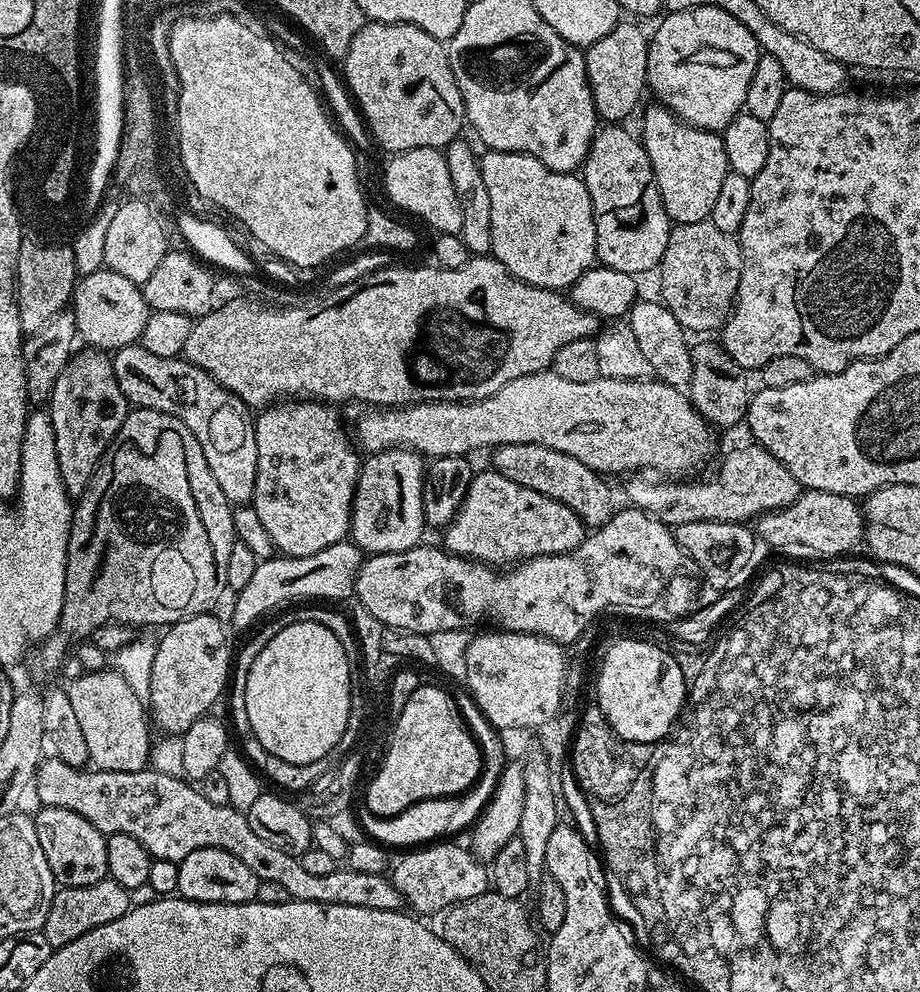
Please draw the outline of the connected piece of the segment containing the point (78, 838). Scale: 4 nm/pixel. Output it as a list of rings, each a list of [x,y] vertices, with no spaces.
[[[40,806],[37,809],[34,819],[38,830],[38,846],[42,846],[46,862],[50,862],[50,870],[57,885],[73,888],[109,879],[105,833],[86,822],[82,814],[74,814],[74,810],[62,810],[58,806]]]

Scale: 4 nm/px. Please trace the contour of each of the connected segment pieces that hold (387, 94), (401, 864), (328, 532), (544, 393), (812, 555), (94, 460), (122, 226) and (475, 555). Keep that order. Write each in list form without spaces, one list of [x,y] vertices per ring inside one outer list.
[[[368,20],[361,23],[350,42],[350,50],[342,57],[342,79],[358,105],[359,113],[367,125],[371,139],[376,140],[388,154],[414,150],[415,148],[445,149],[466,128],[462,90],[454,82],[454,70],[450,70],[448,49],[438,38],[426,34],[413,24],[391,24]]]
[[[432,842],[427,846],[405,851],[408,853],[397,864],[395,861],[391,865],[391,882],[400,891],[403,903],[413,913],[437,912],[440,914],[451,908],[453,904],[478,898],[483,892],[489,891],[489,869],[477,860],[467,847],[459,848],[456,844],[448,843],[452,842]]]
[[[296,398],[291,402],[277,402],[255,417],[258,478],[251,507],[258,510],[258,518],[262,518],[262,526],[266,526],[266,534],[270,534],[273,545],[285,556],[318,554],[318,550],[326,550],[326,546],[334,546],[334,542],[349,535],[352,499],[356,493],[356,479],[360,477],[362,460],[349,433],[348,436],[344,433],[336,412],[339,411],[327,403]]]
[[[545,370],[514,378],[514,382],[506,382],[502,390],[490,394],[484,400],[425,402],[411,406],[388,406],[383,410],[369,412],[372,413],[357,422],[356,436],[354,432],[355,443],[364,454],[384,452],[388,448],[411,448],[425,457],[435,458],[468,456],[479,448],[491,449],[505,444],[537,444],[562,450],[562,454],[578,458],[578,462],[601,474],[640,474],[647,470],[664,478],[687,477],[712,456],[713,429],[702,418],[702,414],[698,414],[696,407],[681,389],[655,378],[623,380],[599,375],[590,382],[569,382],[567,378],[558,378],[556,372]]]
[[[826,490],[801,491],[793,504],[777,512],[755,517],[754,531],[776,552],[792,562],[827,562],[843,557],[864,540],[864,513],[851,496],[830,494]]]
[[[91,346],[77,351],[54,382],[50,397],[50,415],[54,430],[54,446],[58,454],[58,470],[69,497],[79,498],[86,490],[94,470],[100,465],[105,450],[128,417],[130,405],[118,390],[112,356]]]
[[[127,199],[117,203],[114,219],[106,229],[104,267],[114,274],[122,274],[122,278],[130,278],[130,282],[144,285],[146,278],[154,274],[158,262],[162,262],[162,258],[170,251],[164,224],[156,216],[159,216],[157,209],[141,200]]]
[[[477,471],[470,482],[470,490],[466,490],[466,498],[456,512],[456,516],[443,529],[443,547],[455,556],[465,556],[467,560],[478,560],[482,564],[493,566],[512,566],[517,562],[532,560],[536,556],[553,556],[563,552],[573,552],[586,535],[586,525],[580,521],[578,514],[570,510],[570,506],[562,506],[554,498],[546,494],[538,494],[538,490],[530,490],[526,486],[518,486],[518,482],[510,482],[498,471]]]

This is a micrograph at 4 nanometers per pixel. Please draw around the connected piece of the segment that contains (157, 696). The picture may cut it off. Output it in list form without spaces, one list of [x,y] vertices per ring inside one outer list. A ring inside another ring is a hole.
[[[216,614],[191,616],[171,625],[156,644],[154,666],[150,670],[150,690],[146,697],[150,716],[160,723],[164,734],[182,734],[213,710],[212,703],[225,695],[230,684],[230,665],[234,656],[228,653],[228,640]]]

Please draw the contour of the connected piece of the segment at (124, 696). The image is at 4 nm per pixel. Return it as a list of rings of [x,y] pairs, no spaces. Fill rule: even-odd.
[[[114,668],[91,672],[72,682],[74,712],[86,740],[89,761],[103,772],[134,773],[147,767],[152,737],[143,699],[134,694],[130,684]]]

